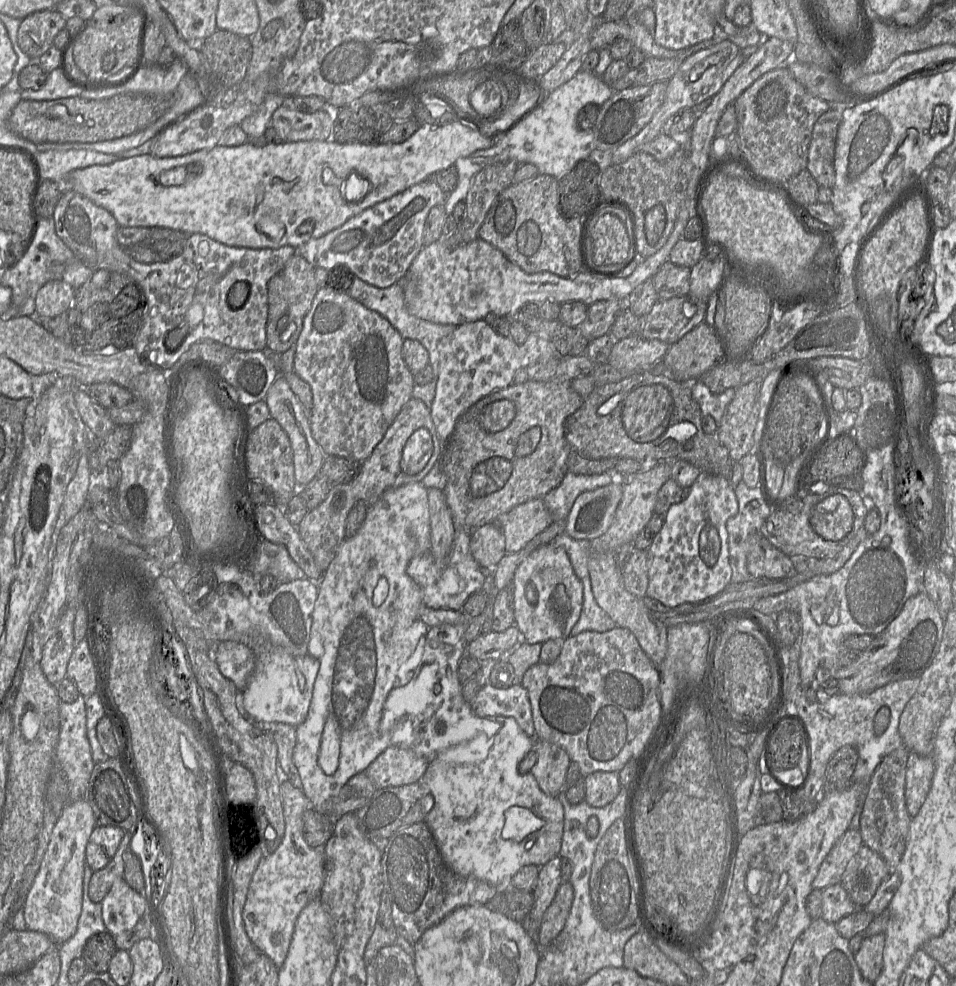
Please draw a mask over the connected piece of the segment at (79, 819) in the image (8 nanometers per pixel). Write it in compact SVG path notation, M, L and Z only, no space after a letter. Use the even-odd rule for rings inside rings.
M82 798L69 801L53 829L47 850L42 859L40 868L23 901L23 913L26 928L31 931L42 932L48 935L57 945L66 942L77 929L78 920L83 902L83 878L86 865L85 851L89 837L96 827L96 821L89 802Z

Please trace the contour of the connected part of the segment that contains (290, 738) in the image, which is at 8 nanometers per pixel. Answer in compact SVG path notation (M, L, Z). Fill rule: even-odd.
M279 722L263 723L263 726L273 735L277 746L277 760L283 779L288 779L295 788L302 790L302 781L293 762L296 727Z

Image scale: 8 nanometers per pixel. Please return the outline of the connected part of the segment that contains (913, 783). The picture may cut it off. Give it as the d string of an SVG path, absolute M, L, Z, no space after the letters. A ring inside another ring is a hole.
M909 752L906 767L905 801L911 817L919 812L931 787L933 774L932 756Z

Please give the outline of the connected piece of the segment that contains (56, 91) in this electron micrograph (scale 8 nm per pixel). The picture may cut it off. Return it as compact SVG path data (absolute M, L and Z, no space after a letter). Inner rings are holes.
M59 68L54 69L47 75L44 86L37 90L23 90L22 100L45 101L71 98L81 95L82 90L71 85L64 77Z

